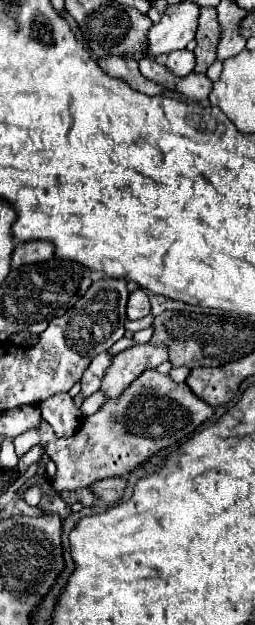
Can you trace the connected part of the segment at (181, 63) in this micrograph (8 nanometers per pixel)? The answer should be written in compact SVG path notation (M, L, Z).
M175 50L169 54L159 54L159 56L155 56L155 60L159 64L167 66L177 76L187 76L195 68L195 54L189 50Z

